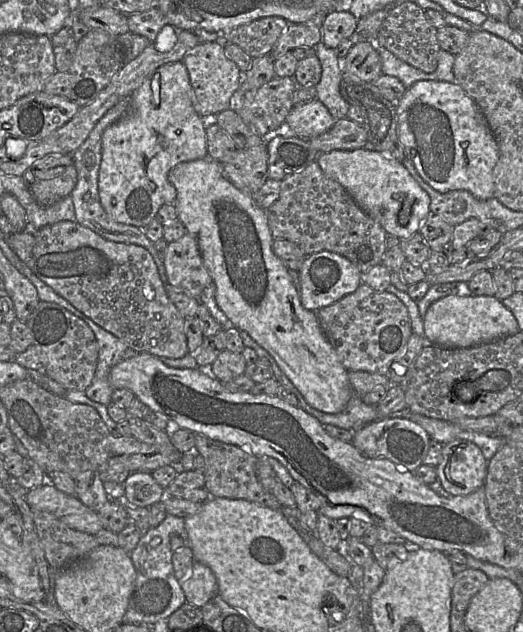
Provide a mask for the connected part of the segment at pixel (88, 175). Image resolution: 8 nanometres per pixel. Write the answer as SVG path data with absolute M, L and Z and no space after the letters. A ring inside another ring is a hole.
M130 98L121 99L117 104L110 108L105 113L105 115L96 123L95 127L92 129L87 139L72 154L74 165L77 171L77 182L71 193L76 222L91 229L107 240L119 243L135 244L144 247L150 253L154 262L156 263L158 274L162 283L168 284L165 283L165 281L163 280L160 272L160 267L158 267L158 265L163 265L163 262L158 262L156 260L157 258L155 258L155 256L158 256L158 254L153 254L151 252L151 250L154 250L154 244L147 238L143 228L133 225L126 225L115 221L111 216L107 214L99 198L98 173L102 157L102 134L108 126L125 117L129 113L129 111Z

